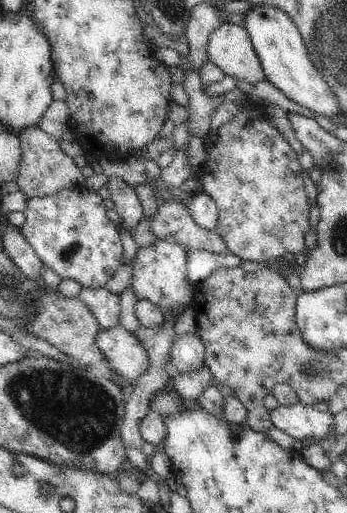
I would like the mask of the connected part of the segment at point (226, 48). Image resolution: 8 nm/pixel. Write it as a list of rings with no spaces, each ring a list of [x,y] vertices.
[[[224,23],[211,35],[207,44],[208,59],[235,80],[253,85],[266,79],[247,30],[236,24]]]

